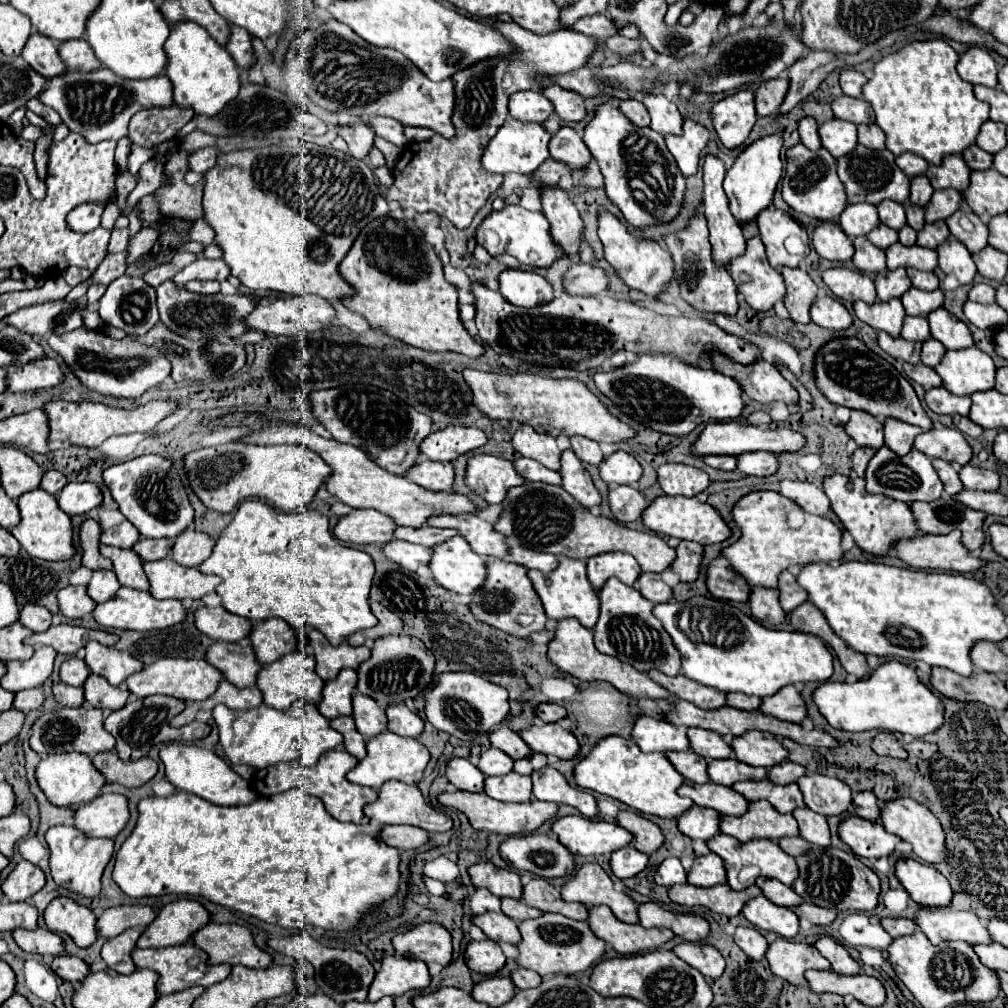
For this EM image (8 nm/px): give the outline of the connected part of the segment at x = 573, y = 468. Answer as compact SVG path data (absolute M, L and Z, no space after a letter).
M563 450L561 454L561 468L559 474L563 478L563 488L585 508L591 508L595 504L601 502L601 496L597 492L597 488L591 482L589 472L583 468L581 460L571 452L571 450Z

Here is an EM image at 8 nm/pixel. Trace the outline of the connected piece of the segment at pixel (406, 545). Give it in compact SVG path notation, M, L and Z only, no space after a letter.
M403 540L385 542L381 546L381 552L389 560L395 560L399 566L409 568L409 570L417 570L419 564L429 564L429 560L431 560L431 548L411 544L411 542L403 542Z

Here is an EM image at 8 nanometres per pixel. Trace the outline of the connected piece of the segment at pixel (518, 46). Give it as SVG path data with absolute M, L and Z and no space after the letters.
M499 20L493 22L493 28L501 36L507 36L513 52L507 56L479 60L451 76L455 84L455 110L451 116L455 136L445 138L435 134L431 140L407 144L393 170L395 182L389 190L389 200L397 200L403 210L433 210L449 218L457 228L467 228L475 212L503 182L501 174L487 174L479 170L479 152L483 150L483 144L495 136L497 128L503 126L509 114L509 96L519 90L535 88L543 78L579 70L595 50L593 38L569 28L561 28L549 34L535 34L515 22Z

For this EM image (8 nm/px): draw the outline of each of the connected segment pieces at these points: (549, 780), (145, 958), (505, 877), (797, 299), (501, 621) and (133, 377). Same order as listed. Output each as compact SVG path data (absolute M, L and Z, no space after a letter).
M549 766L549 768L543 768L543 772L535 772L535 776L531 778L533 778L533 794L537 800L575 806L587 818L597 816L599 812L597 800L589 792L573 788L559 770Z
M187 942L185 946L169 946L169 948L151 948L151 950L141 950L135 948L133 952L133 962L137 968L147 968L155 970L161 978L157 982L157 992L159 994L171 994L179 990L187 990L191 986L203 986L209 988L215 982L225 980L225 976L231 972L229 964L207 964L207 952L197 948L193 942Z
M491 862L475 864L469 868L469 876L475 888L487 888L497 898L515 898L521 900L523 884L517 872L501 870Z
M781 268L781 276L787 286L787 294L785 294L783 302L785 302L785 308L789 310L791 320L807 324L809 308L817 296L815 282L801 268Z
M487 556L487 578L483 586L471 594L469 608L477 620L521 638L527 638L531 632L543 630L547 622L547 614L539 604L539 596L535 596L531 582L527 580L527 568L491 556Z
M77 328L61 336L49 336L47 344L65 360L65 364L89 390L103 396L137 398L145 390L161 384L171 372L171 364L161 352L155 352L155 348L147 348L127 336L123 340L113 340L101 332Z

